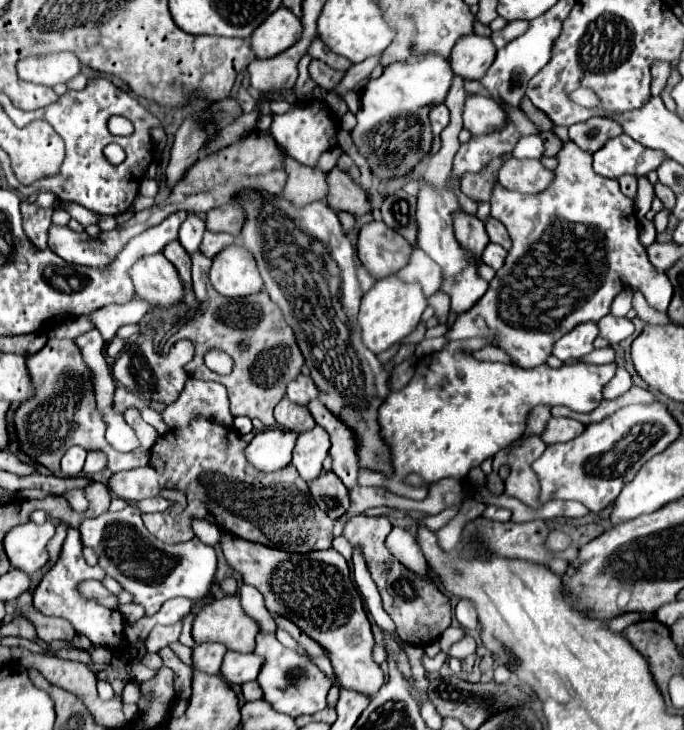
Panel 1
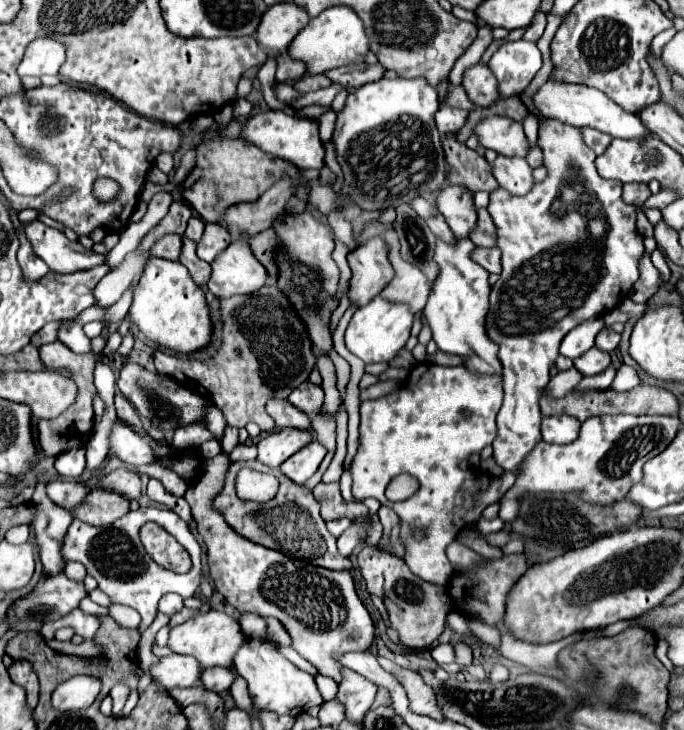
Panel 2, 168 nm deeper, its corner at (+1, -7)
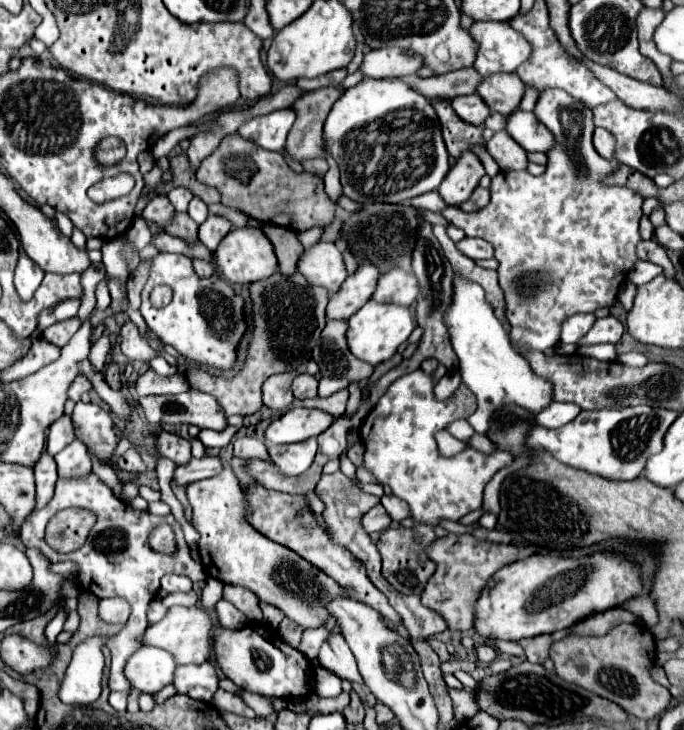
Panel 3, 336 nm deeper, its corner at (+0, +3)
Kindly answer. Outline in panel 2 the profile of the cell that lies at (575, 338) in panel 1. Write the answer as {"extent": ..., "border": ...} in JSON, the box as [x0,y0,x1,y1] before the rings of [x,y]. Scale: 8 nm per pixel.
{"extent":[561,316,605,358],"border":[[[595,316],[593,320],[585,320],[579,326],[575,326],[565,340],[561,342],[561,354],[567,358],[579,358],[581,354],[585,354],[589,348],[593,348],[595,344],[595,336],[599,334],[599,330],[605,326],[603,316]]]}

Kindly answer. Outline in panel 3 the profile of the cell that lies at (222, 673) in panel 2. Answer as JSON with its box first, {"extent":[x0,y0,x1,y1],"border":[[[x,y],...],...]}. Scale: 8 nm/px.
{"extent":[174,662,218,702],"border":[[[202,662],[202,664],[186,664],[176,670],[174,686],[178,694],[186,694],[194,700],[208,702],[214,692],[218,690],[218,674],[216,674],[214,662]]]}

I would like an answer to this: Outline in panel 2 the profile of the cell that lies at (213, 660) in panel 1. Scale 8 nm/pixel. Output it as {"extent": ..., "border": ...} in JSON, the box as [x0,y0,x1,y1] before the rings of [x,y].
{"extent":[149,654,201,692],"border":[[[169,654],[159,658],[159,662],[149,668],[149,676],[163,692],[169,692],[171,688],[195,686],[199,682],[201,668],[191,656]]]}

